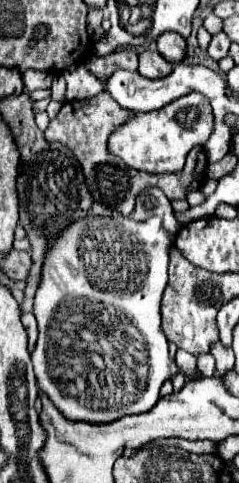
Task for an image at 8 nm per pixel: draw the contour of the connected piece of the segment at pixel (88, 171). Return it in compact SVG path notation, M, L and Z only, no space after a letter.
M107 91L99 93L97 97L85 99L85 101L67 101L61 107L61 111L57 113L57 117L49 123L49 127L45 131L45 139L59 141L65 147L69 147L73 151L73 155L77 157L77 161L81 163L85 183L89 187L93 201L109 205L125 217L129 217L133 213L137 195L149 187L159 187L161 191L165 191L169 201L185 199L187 193L193 191L193 183L197 177L195 169L197 169L197 161L199 161L199 147L195 147L187 155L187 163L185 163L181 173L153 175L153 173L145 173L145 171L137 171L133 167L127 167L119 157L115 157L107 151L109 133L115 129L115 125L121 125L121 121L125 117L127 117L127 111L123 107L119 107L119 103Z

